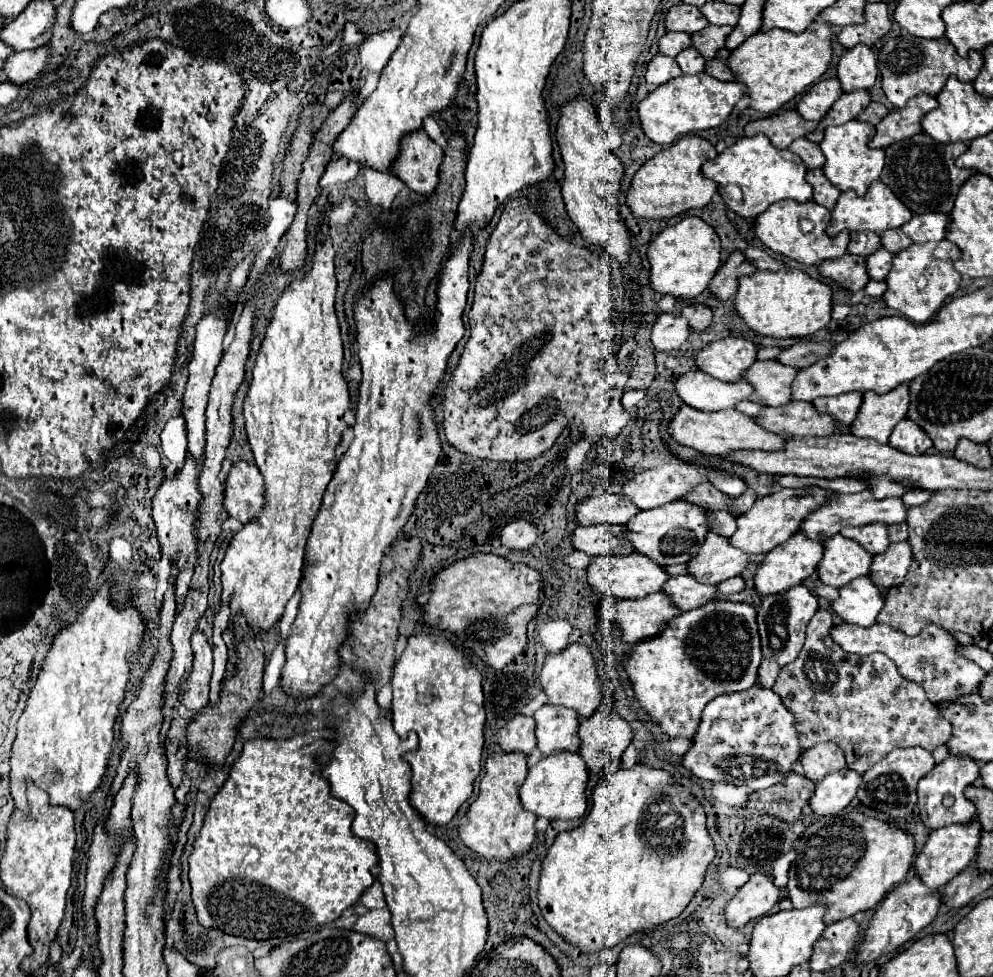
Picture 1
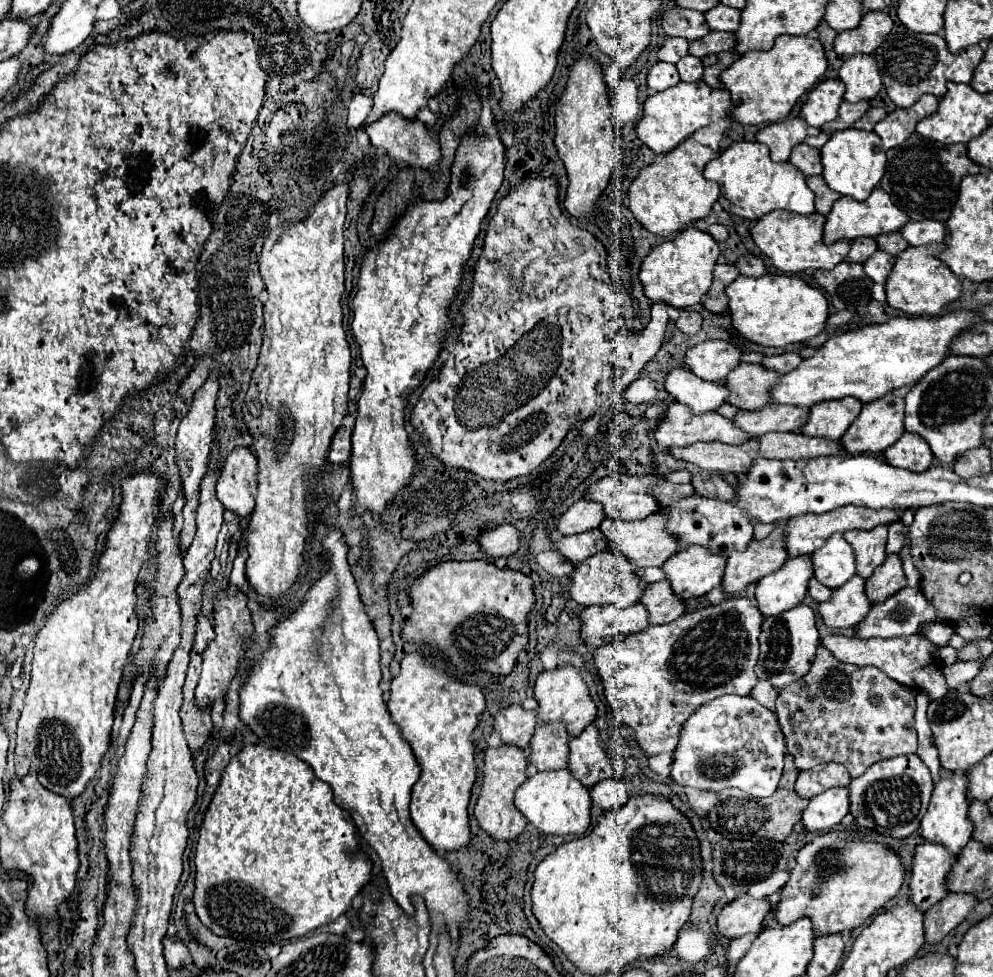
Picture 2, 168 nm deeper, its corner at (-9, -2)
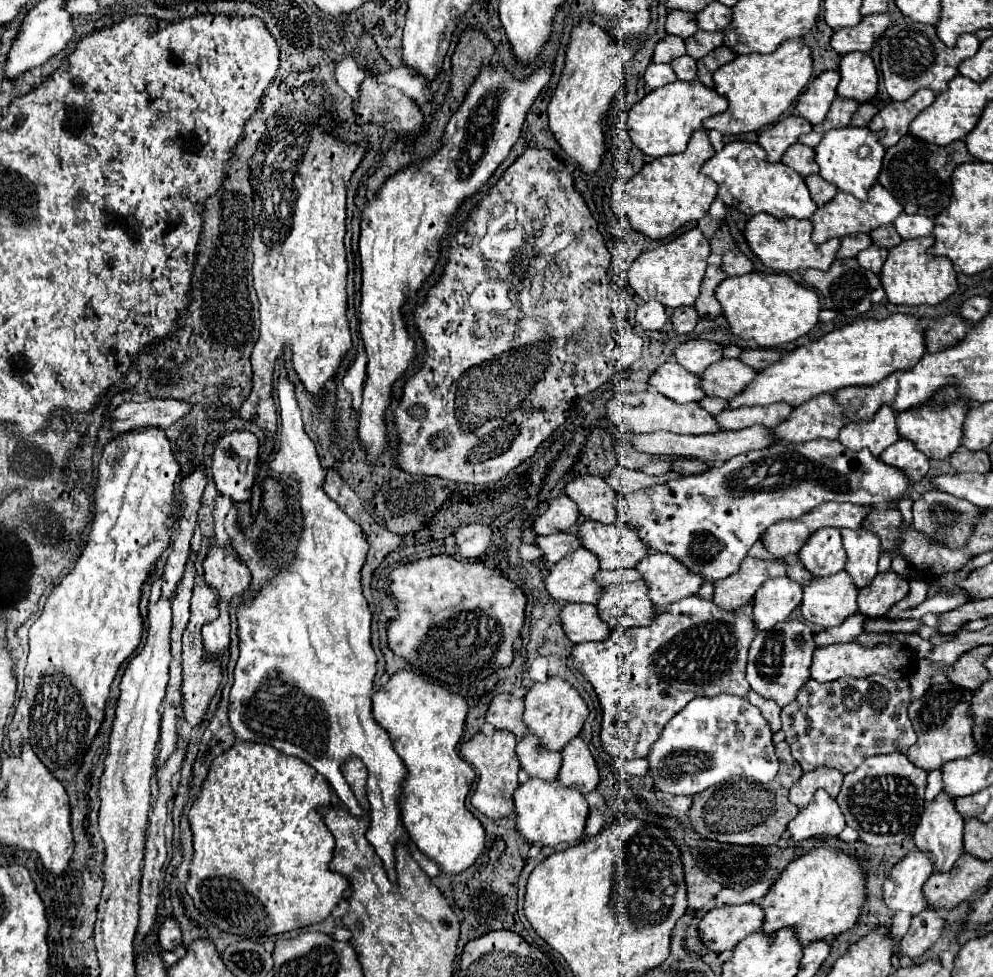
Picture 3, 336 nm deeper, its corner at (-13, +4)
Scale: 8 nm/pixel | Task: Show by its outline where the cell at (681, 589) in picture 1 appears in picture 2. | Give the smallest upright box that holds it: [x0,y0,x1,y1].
[641,579,685,625]

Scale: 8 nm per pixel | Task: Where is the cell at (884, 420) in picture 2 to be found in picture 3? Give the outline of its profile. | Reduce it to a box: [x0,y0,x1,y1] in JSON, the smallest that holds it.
[837,407,899,457]

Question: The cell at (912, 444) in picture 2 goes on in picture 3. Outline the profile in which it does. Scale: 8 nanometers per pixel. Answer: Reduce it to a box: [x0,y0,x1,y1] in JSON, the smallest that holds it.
[881,439,929,483]

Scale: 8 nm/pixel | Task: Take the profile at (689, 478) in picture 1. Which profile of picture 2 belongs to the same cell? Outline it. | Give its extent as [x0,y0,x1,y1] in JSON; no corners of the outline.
[587,475,661,521]

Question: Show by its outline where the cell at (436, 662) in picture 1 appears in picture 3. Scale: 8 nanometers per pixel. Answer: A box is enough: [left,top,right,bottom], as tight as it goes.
[373,671,485,875]

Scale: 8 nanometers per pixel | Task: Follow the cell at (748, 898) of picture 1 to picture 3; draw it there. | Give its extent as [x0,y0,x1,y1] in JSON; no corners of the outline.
[697,905,763,953]

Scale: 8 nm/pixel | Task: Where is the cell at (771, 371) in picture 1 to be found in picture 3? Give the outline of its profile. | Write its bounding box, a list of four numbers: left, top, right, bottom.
[699,359,757,399]

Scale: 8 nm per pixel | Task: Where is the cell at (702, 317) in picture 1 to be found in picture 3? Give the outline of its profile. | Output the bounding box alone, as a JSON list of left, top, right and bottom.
[671,307,697,333]

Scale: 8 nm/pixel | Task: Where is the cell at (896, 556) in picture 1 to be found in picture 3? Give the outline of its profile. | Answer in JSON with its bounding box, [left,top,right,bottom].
[859,571,909,619]

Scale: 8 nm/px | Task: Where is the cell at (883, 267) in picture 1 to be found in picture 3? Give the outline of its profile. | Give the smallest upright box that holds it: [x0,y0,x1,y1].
[857,245,887,273]

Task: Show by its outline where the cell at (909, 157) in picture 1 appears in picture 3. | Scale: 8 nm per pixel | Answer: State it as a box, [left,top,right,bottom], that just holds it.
[879,135,975,217]

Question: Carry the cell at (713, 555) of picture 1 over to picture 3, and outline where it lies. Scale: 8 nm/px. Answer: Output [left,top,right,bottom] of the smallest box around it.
[637,553,703,611]

